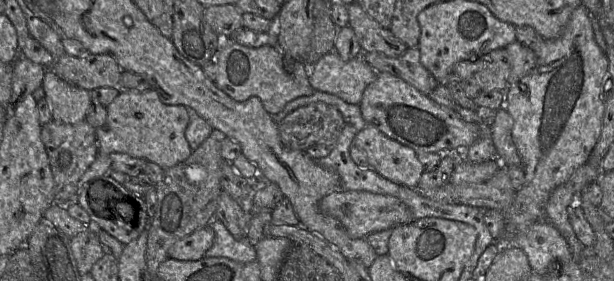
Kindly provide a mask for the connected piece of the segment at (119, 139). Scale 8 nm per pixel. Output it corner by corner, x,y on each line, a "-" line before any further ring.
121,89
106,109
105,123
96,128
97,157
80,178
78,191
85,183
109,175
112,153
125,153
134,158
145,159
164,170
185,161
192,154
193,151
185,137
190,118
187,107
163,103
154,89
144,92

